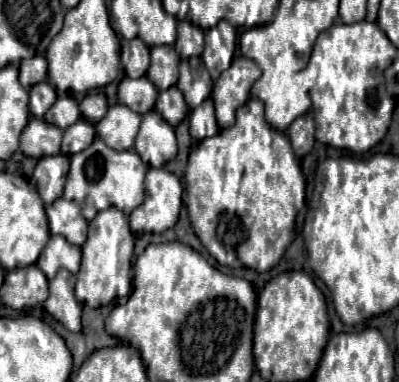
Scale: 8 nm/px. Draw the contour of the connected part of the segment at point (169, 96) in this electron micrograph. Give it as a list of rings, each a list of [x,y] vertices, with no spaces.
[[[171,87],[163,93],[159,93],[159,99],[155,103],[155,111],[159,111],[163,115],[163,119],[167,119],[167,123],[177,127],[185,119],[185,115],[189,113],[189,107],[183,99],[183,93],[177,87]]]

